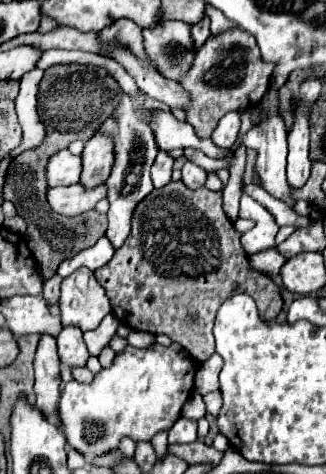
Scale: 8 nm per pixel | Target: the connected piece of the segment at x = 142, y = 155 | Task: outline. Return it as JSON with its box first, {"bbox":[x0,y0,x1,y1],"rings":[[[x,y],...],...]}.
{"bbox":[98,92,158,248],"rings":[[[140,92],[138,98],[130,98],[128,94],[122,96],[122,102],[116,110],[116,114],[112,118],[108,118],[102,128],[98,130],[100,134],[110,134],[114,138],[114,148],[116,148],[116,164],[112,168],[110,178],[106,180],[108,186],[108,202],[110,202],[110,210],[108,210],[108,230],[106,230],[106,238],[110,240],[110,244],[114,248],[120,248],[126,240],[126,236],[130,234],[130,220],[134,214],[134,204],[138,204],[138,200],[144,200],[152,190],[152,180],[150,180],[150,166],[158,154],[154,136],[150,132],[150,128],[144,124],[142,116],[138,112],[134,112],[134,102],[144,104],[146,94]]]}

